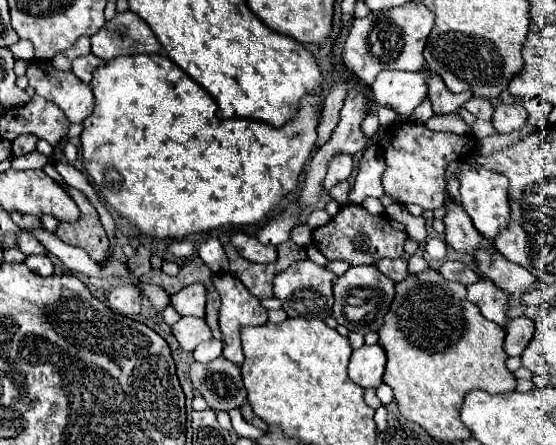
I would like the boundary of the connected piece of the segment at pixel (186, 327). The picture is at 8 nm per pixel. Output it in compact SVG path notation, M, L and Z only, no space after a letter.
M182 317L170 329L184 351L194 351L198 343L212 339L212 331L208 323L200 317Z

